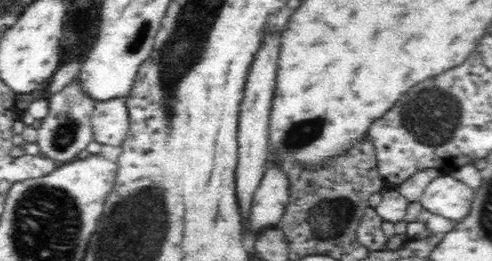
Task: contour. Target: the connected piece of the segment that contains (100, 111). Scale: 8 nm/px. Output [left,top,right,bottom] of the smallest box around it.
[94,98,130,146]

